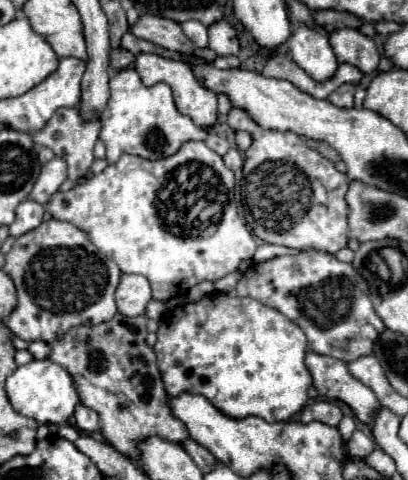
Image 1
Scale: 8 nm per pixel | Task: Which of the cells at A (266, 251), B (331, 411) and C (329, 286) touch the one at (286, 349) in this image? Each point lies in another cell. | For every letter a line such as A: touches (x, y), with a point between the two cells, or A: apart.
A: apart
B: touches (303, 408)
C: touches (277, 311)

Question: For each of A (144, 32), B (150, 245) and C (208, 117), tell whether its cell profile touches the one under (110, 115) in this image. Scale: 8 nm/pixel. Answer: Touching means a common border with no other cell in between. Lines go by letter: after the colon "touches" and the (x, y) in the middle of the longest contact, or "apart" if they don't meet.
A: apart
B: touches (156, 159)
C: touches (172, 98)

